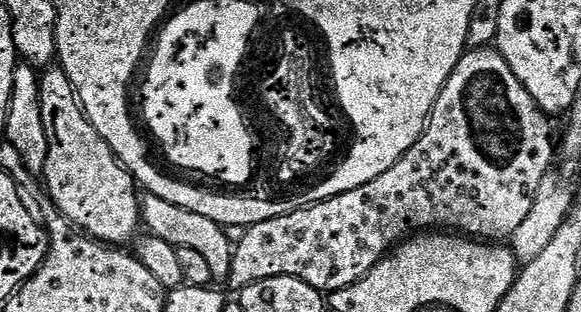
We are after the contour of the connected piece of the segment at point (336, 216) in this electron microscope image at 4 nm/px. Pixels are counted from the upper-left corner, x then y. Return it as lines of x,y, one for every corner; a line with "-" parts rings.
492,46
475,47
466,50
461,56
461,60
455,65
451,77
446,81
445,87
439,93
435,101
433,111
429,115
429,124
425,126
425,132
407,149
407,153
387,173
375,177
375,181
367,181
367,185
359,185
359,189
351,189
351,193
339,193
322,203
311,203
308,207
298,207
279,217
271,217
271,221
259,221
259,225
251,225
240,232
241,240
238,238
233,244
233,256
231,257
231,273
227,280
227,286
233,293
239,293
247,285
255,281
263,281
271,277
295,277
307,285
311,285
315,290
328,293
338,291
355,281
359,281
378,263
384,259
390,251
394,250
406,237
414,233
429,233
436,229
441,233
456,233
462,237
468,237
478,241
505,241
523,225
527,213
531,213
533,208
533,198
537,195
539,185
545,180
545,176
550,174
553,163
553,147
555,151
555,135
549,132
550,116
546,115
537,102
527,93
525,86
517,80
515,73
507,65
507,61
502,57
501,52

